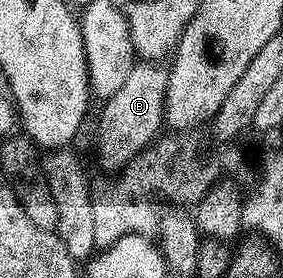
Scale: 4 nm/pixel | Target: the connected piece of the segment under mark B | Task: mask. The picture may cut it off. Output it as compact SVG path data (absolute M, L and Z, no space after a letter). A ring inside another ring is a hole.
M144 60L136 64L122 88L103 99L100 119L96 122L96 158L104 172L125 170L157 137L164 121L164 97L168 87L168 70ZM152 138L152 139L151 139Z

